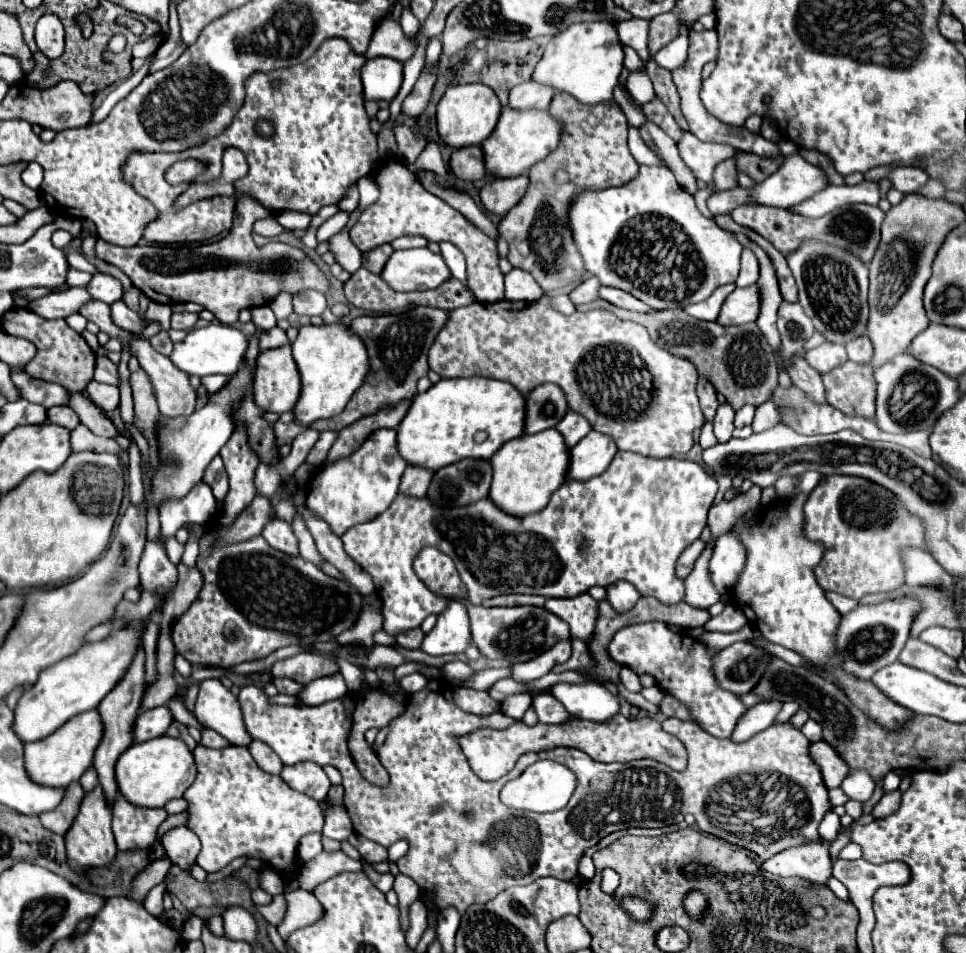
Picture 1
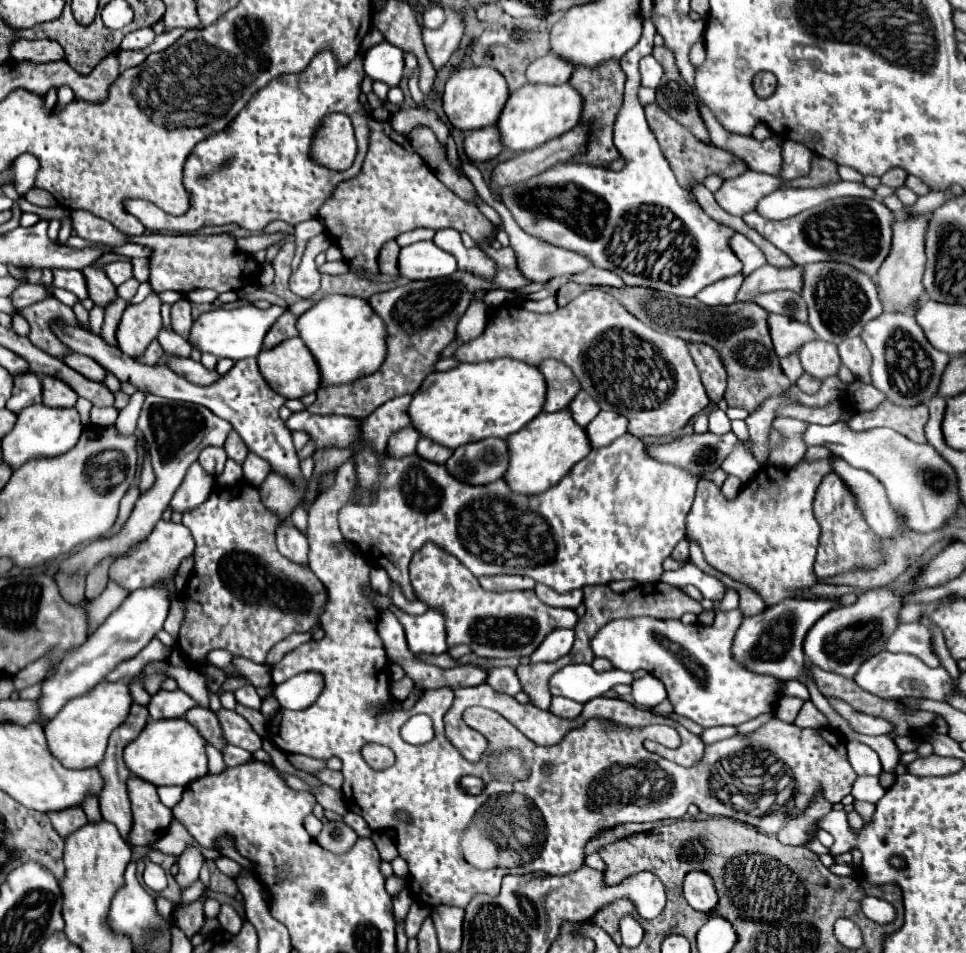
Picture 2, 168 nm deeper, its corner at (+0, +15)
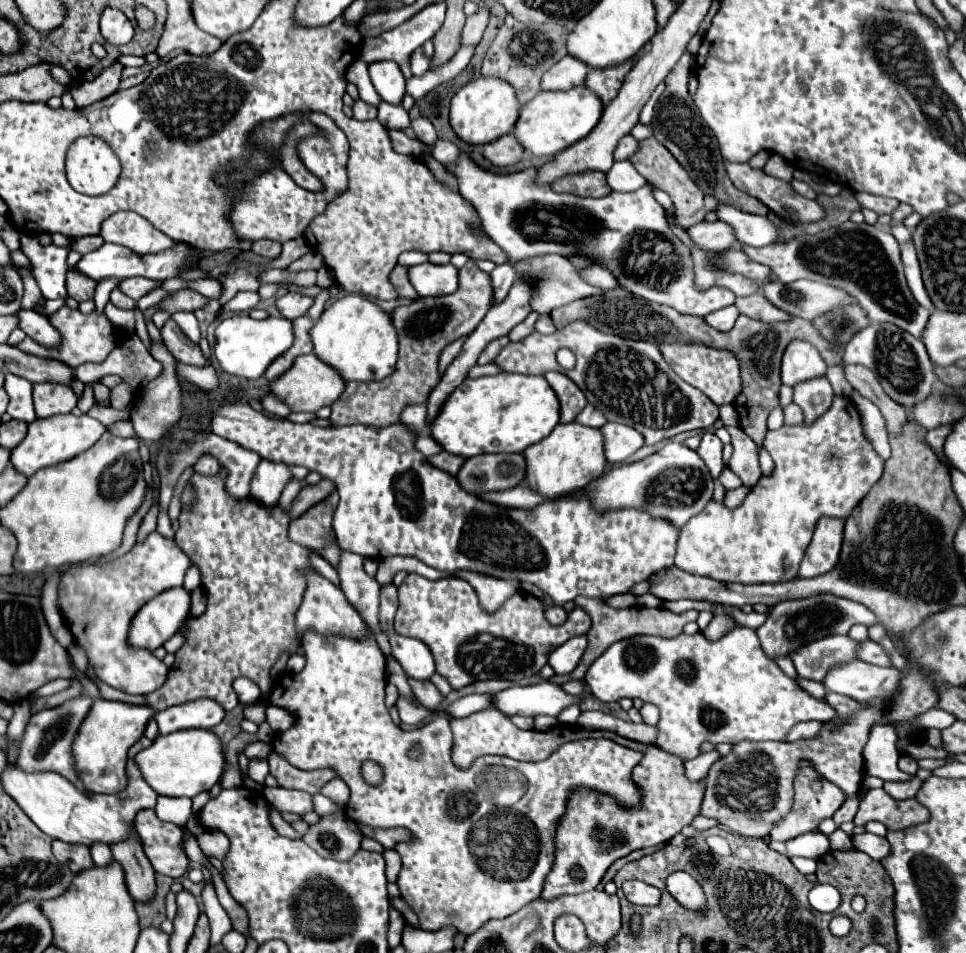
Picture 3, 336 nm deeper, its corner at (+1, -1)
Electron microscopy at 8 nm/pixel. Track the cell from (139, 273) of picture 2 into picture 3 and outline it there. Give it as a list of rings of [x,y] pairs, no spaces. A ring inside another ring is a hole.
[[[156,288],[144,295],[138,302],[137,306],[140,310],[146,310],[147,308],[157,304],[161,300],[169,297],[169,293],[162,288]]]

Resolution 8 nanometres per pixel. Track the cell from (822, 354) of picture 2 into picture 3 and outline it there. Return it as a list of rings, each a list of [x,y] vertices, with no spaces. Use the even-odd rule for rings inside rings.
[[[819,376],[817,380],[805,380],[801,384],[795,384],[793,402],[803,408],[805,422],[813,422],[831,406],[833,396],[835,394],[827,376]]]

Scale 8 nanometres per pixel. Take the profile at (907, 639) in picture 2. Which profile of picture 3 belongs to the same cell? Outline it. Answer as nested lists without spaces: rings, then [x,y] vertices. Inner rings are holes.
[[[873,640],[863,642],[861,650],[857,652],[857,658],[863,662],[869,662],[869,664],[875,664],[875,666],[891,666],[891,658],[889,658],[887,650]]]

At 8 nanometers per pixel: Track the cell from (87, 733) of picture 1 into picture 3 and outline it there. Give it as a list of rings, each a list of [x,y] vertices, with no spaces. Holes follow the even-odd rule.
[[[93,700],[93,706],[85,720],[81,722],[81,728],[77,730],[77,736],[73,738],[73,766],[77,772],[77,778],[89,792],[103,792],[113,794],[125,788],[127,776],[125,776],[125,762],[127,762],[127,750],[143,736],[147,720],[153,716],[153,710],[149,706],[135,706],[125,702],[113,702],[113,700]]]

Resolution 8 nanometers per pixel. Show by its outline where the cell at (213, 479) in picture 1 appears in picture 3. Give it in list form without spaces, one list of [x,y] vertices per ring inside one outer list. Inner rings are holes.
[[[205,456],[205,458],[199,460],[197,466],[193,466],[193,470],[195,470],[197,474],[203,474],[203,476],[205,476],[205,474],[207,474],[207,476],[217,476],[217,472],[221,470],[221,466],[219,466],[219,462],[217,462],[213,456],[211,456],[211,458]]]

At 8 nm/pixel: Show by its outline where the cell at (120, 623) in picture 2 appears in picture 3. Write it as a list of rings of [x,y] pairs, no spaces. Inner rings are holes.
[[[171,588],[149,600],[131,620],[129,648],[155,650],[163,646],[183,624],[191,610],[191,596],[185,588]]]

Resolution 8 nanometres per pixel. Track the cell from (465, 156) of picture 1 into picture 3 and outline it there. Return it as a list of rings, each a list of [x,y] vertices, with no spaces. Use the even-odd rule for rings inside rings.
[[[505,134],[495,142],[483,146],[483,158],[497,168],[513,166],[521,160],[521,156],[523,156],[523,146],[515,140],[513,134]]]

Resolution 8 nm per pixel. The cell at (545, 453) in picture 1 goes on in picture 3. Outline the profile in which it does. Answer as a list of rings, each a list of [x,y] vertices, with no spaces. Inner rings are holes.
[[[577,422],[557,424],[545,440],[533,444],[533,448],[525,448],[525,462],[529,464],[525,472],[525,482],[533,484],[541,496],[547,500],[555,500],[567,496],[583,486],[587,486],[595,476],[601,476],[605,470],[605,454],[603,454],[603,436],[597,428],[587,428]]]

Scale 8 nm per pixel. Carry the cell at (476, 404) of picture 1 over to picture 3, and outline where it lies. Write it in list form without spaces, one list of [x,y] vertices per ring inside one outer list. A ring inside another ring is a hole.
[[[495,374],[483,378],[465,378],[453,394],[443,402],[439,414],[429,422],[431,438],[449,454],[455,456],[477,456],[485,452],[523,452],[529,444],[545,438],[559,422],[559,400],[553,388],[543,376],[523,376],[523,374]]]

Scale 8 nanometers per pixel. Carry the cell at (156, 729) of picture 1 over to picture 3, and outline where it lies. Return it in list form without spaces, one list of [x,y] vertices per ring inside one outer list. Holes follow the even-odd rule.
[[[209,698],[155,712],[159,734],[171,734],[187,728],[213,728],[223,720],[223,716],[225,710],[215,700]]]

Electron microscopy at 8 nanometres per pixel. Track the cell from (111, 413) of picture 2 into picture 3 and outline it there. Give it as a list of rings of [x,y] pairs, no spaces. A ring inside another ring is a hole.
[[[59,414],[59,416],[51,416],[51,418],[37,418],[37,420],[33,420],[29,424],[29,432],[23,438],[23,442],[11,450],[11,464],[13,464],[13,468],[19,474],[29,478],[37,470],[41,470],[41,468],[61,464],[61,462],[71,460],[77,454],[85,452],[87,448],[91,448],[101,438],[101,434],[105,430],[107,428],[99,420],[95,420],[95,418],[87,416],[87,414],[83,414],[79,418],[73,416],[73,414]]]

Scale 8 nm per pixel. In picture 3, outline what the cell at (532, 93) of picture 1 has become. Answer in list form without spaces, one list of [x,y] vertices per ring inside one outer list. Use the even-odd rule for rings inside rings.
[[[565,56],[543,74],[541,90],[569,90],[581,86],[585,82],[587,72],[587,64],[573,56]]]

